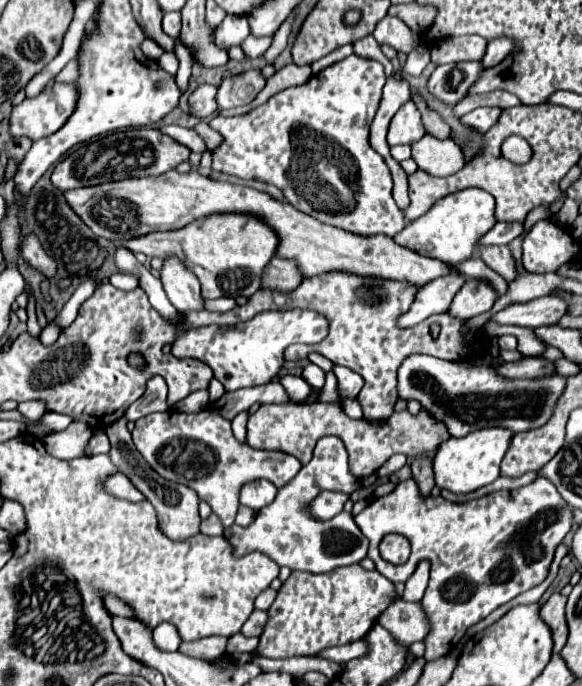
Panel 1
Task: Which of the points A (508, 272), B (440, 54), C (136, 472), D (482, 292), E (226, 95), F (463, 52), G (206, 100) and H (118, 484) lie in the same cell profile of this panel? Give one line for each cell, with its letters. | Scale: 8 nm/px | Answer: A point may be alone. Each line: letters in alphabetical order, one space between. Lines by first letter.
A
B F
C
D
E
G
H

